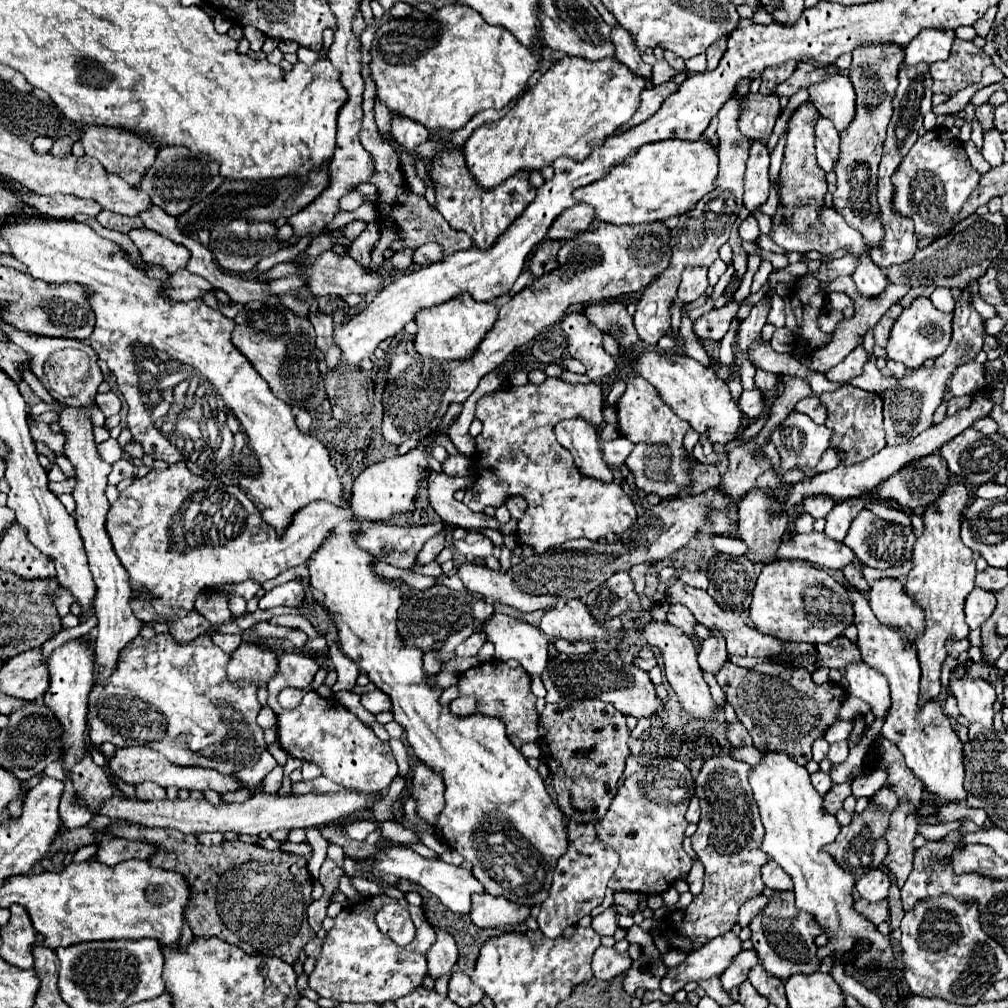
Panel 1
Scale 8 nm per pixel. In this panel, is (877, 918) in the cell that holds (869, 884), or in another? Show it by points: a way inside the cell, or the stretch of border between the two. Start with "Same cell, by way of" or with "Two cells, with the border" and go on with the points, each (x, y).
Two cells, with the border (860, 897), (872, 903), (880, 902), (881, 900), (887, 899)

